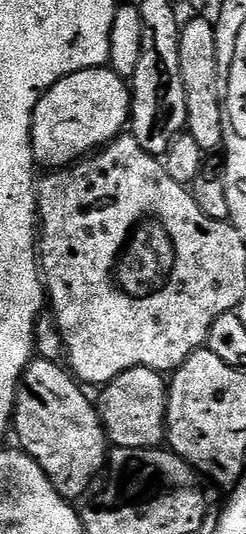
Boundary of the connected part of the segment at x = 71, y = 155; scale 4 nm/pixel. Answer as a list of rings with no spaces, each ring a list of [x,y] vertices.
[[[111,67],[78,70],[41,96],[32,112],[32,154],[37,165],[55,170],[101,149],[129,127],[132,115],[130,84]]]

